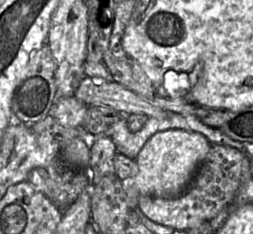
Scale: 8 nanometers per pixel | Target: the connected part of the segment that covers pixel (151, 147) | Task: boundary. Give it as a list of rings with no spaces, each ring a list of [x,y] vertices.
[[[168,129],[155,133],[135,159],[138,167],[137,174],[133,178],[135,187],[143,195],[164,198],[181,195],[188,188],[211,146],[211,142],[199,132]]]

